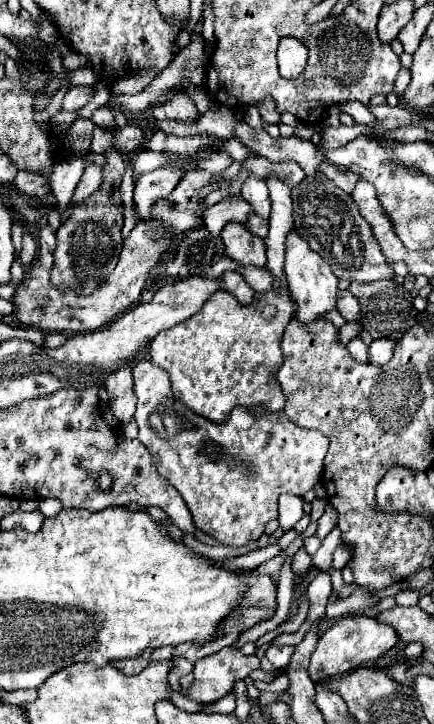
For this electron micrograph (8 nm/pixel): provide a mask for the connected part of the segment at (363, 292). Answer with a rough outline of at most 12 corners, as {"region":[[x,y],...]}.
{"region":[[394,280],[352,282],[360,324],[400,340],[416,324],[412,296]]}

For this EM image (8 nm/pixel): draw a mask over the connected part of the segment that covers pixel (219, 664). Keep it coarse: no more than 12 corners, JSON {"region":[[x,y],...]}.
{"region":[[228,646],[198,660],[184,696],[216,702],[260,668]]}

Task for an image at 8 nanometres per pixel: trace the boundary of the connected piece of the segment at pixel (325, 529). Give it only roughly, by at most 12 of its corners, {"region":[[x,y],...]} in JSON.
{"region":[[328,504],[318,520],[318,538],[324,538],[338,520],[336,510]]}

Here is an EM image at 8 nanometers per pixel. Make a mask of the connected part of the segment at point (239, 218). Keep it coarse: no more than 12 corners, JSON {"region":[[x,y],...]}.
{"region":[[228,196],[204,210],[204,226],[220,236],[226,222],[244,224],[252,206]]}

